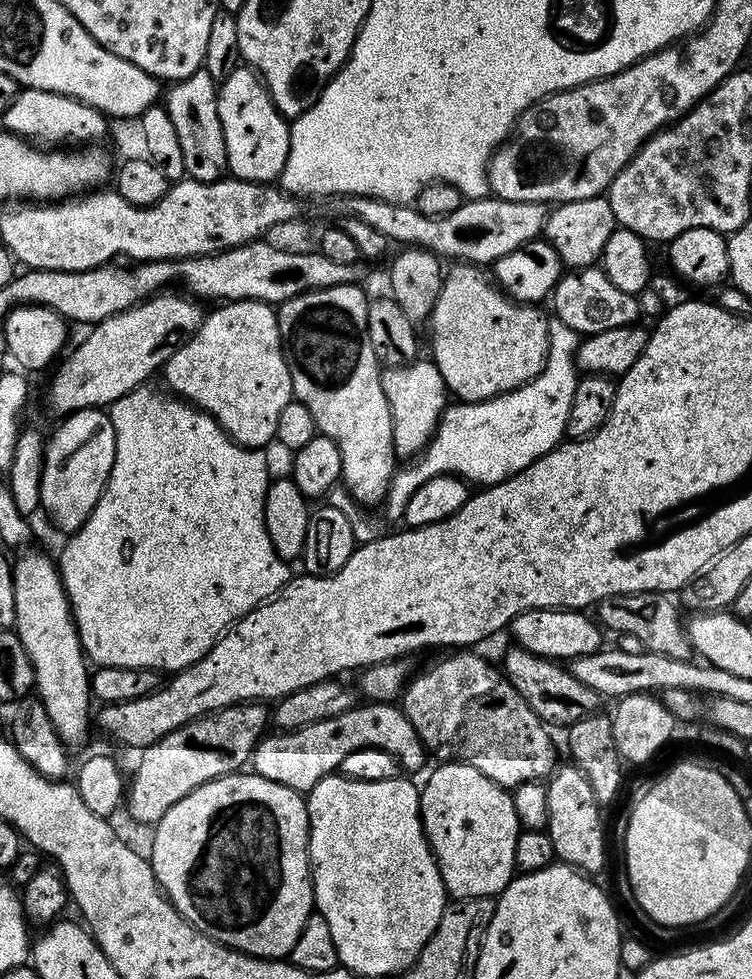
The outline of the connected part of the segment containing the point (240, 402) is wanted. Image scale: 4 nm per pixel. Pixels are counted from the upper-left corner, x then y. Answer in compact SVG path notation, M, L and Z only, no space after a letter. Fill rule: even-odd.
M233 300L218 307L173 351L162 374L177 397L215 418L237 444L260 450L276 440L278 414L294 398L279 313L260 300Z

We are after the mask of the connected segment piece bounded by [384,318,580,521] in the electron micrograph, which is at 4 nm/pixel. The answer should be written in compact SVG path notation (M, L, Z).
M555 318L549 319L547 361L539 375L513 391L492 396L490 399L459 401L454 402L456 403L454 405L452 403L447 405L440 416L440 423L436 425L432 439L415 461L417 464L406 470L404 468L397 469L392 477L384 503L387 516L399 521L404 515L410 494L432 477L451 474L472 484L478 482L480 486L491 486L508 480L514 474L524 470L526 466L532 465L534 461L557 448L558 443L565 436L566 421L570 416L574 390L577 389L577 382L580 379L575 363L578 348L578 333L570 330L570 326L566 322Z

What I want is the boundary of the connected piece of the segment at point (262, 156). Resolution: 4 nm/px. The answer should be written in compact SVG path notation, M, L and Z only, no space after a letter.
M238 66L230 78L219 81L216 101L226 138L228 172L237 180L275 181L286 166L292 133L289 121L276 109L263 80L251 67Z

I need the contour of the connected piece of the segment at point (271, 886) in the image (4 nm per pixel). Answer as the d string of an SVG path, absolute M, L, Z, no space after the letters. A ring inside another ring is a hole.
M225 774L214 780L207 780L205 784L199 784L190 794L186 794L186 798L174 802L174 806L170 806L170 810L166 810L163 816L155 821L156 833L152 836L152 856L150 855L151 875L164 895L172 901L176 911L185 920L191 921L200 932L204 932L213 940L218 940L238 952L247 952L250 956L284 958L291 953L294 942L298 942L298 934L302 934L306 922L314 912L312 865L308 863L308 805L305 797L292 784L279 784L259 774L240 775ZM239 848L244 852L249 852L249 856L245 864L240 864L236 868L236 851ZM236 872L240 876L276 875L276 880L236 880Z

